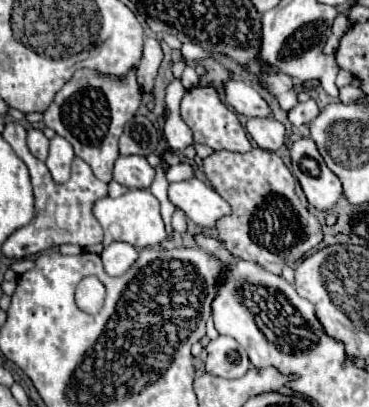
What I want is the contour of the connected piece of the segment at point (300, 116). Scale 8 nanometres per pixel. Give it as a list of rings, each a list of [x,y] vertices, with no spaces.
[[[309,99],[307,103],[297,103],[297,105],[287,113],[287,117],[289,117],[289,123],[291,123],[291,125],[299,127],[299,125],[307,125],[309,121],[313,121],[313,117],[317,117],[317,113],[319,113],[317,103],[315,103],[313,99]]]

